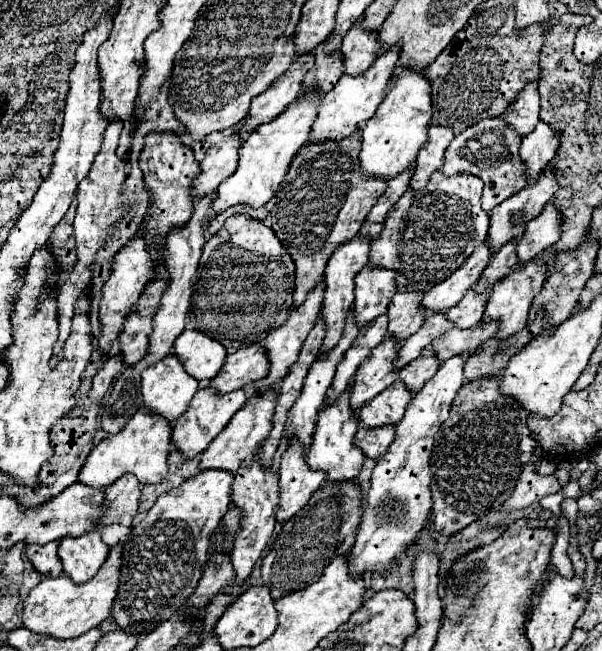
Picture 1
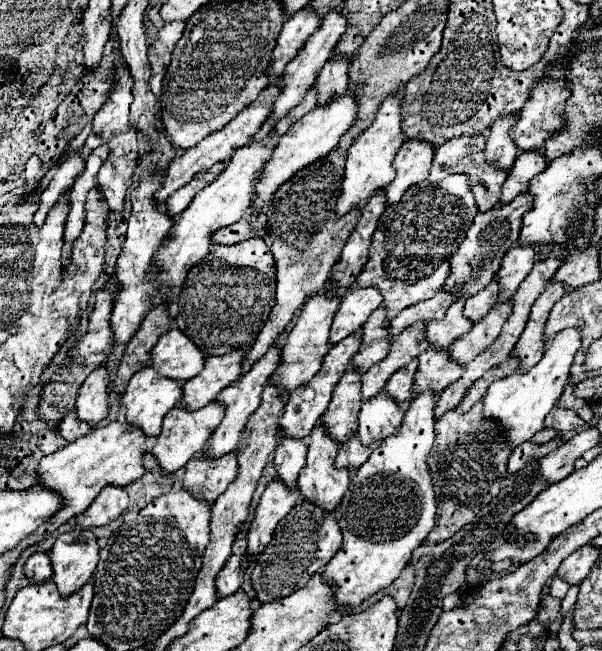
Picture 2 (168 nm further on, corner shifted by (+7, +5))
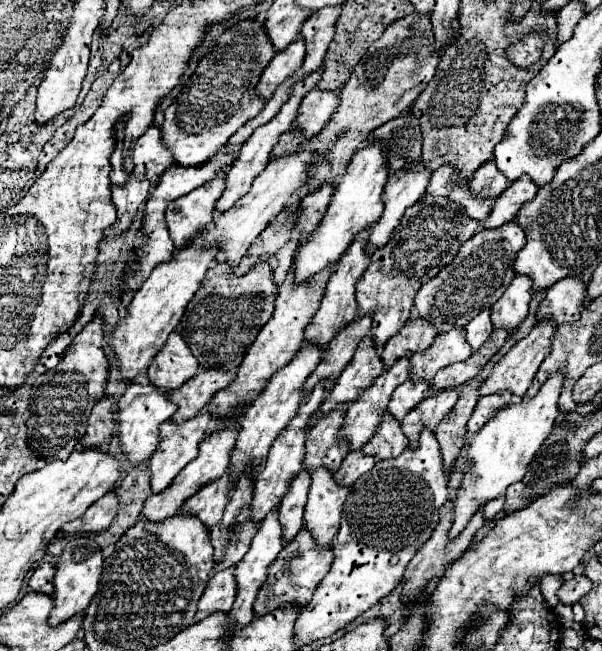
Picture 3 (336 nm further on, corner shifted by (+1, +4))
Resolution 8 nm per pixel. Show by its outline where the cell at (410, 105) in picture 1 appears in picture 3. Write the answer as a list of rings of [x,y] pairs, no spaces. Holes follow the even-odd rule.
[[[377,143],[365,145],[363,149],[359,149],[353,155],[349,169],[335,185],[333,199],[329,201],[325,217],[321,219],[317,229],[301,243],[301,249],[295,255],[295,263],[293,263],[295,283],[305,283],[321,269],[337,263],[343,257],[343,253],[349,249],[349,245],[355,241],[355,237],[361,231],[371,229],[379,221],[379,217],[383,213],[381,193],[385,189],[387,177],[389,177],[389,173],[387,173],[385,155],[381,151],[381,145],[377,145]]]

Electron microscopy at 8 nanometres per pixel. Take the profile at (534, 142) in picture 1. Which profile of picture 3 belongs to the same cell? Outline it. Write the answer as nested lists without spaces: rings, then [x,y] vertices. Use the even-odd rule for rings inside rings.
[[[521,177],[521,181],[515,181],[497,197],[497,203],[493,205],[487,219],[479,221],[479,227],[497,229],[497,227],[513,221],[517,217],[519,209],[523,207],[523,203],[531,201],[535,197],[535,193],[537,193],[537,187],[533,185],[533,181],[529,181],[529,177]]]

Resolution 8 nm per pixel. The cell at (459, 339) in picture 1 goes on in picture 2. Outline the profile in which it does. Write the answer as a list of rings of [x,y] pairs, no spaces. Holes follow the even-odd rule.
[[[429,346],[419,354],[419,368],[415,374],[415,396],[423,392],[423,388],[435,388],[439,394],[445,386],[459,380],[463,376],[463,364],[457,364],[447,348]]]

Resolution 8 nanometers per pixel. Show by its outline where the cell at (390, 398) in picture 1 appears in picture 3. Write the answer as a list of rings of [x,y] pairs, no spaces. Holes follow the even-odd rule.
[[[385,415],[381,421],[381,429],[377,429],[373,441],[369,441],[369,445],[365,445],[365,449],[361,449],[365,455],[373,455],[377,459],[393,459],[399,457],[403,453],[403,449],[407,447],[407,437],[401,433],[399,421],[393,421],[393,417]]]

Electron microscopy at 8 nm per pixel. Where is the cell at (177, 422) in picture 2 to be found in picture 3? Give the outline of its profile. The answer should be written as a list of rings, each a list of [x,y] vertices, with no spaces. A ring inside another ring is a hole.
[[[203,409],[197,417],[185,421],[185,423],[181,423],[181,425],[173,423],[173,421],[167,421],[167,423],[161,425],[161,429],[159,429],[159,445],[157,445],[155,453],[153,453],[151,459],[149,459],[149,469],[151,469],[151,493],[161,493],[161,491],[165,491],[165,489],[173,483],[173,479],[179,475],[179,471],[181,471],[187,463],[191,463],[191,461],[197,457],[199,441],[207,435],[209,425],[211,425],[211,421],[209,421],[207,409]]]

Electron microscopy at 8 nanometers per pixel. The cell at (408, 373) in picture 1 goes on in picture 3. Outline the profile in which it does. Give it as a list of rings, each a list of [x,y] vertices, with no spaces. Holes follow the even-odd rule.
[[[405,381],[403,385],[399,385],[399,387],[393,391],[387,411],[389,411],[397,421],[401,421],[401,419],[403,419],[411,409],[415,409],[425,397],[429,397],[429,383],[427,383],[427,381],[421,381],[421,383]]]

